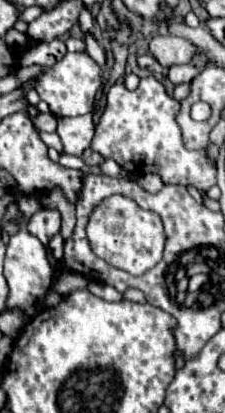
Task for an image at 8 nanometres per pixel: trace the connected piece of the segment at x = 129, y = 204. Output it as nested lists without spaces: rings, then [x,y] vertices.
[[[110,196],[96,208],[88,224],[88,240],[96,256],[134,276],[142,276],[152,266],[156,266],[164,250],[164,230],[160,216],[142,210],[134,200],[128,200],[126,196]]]

